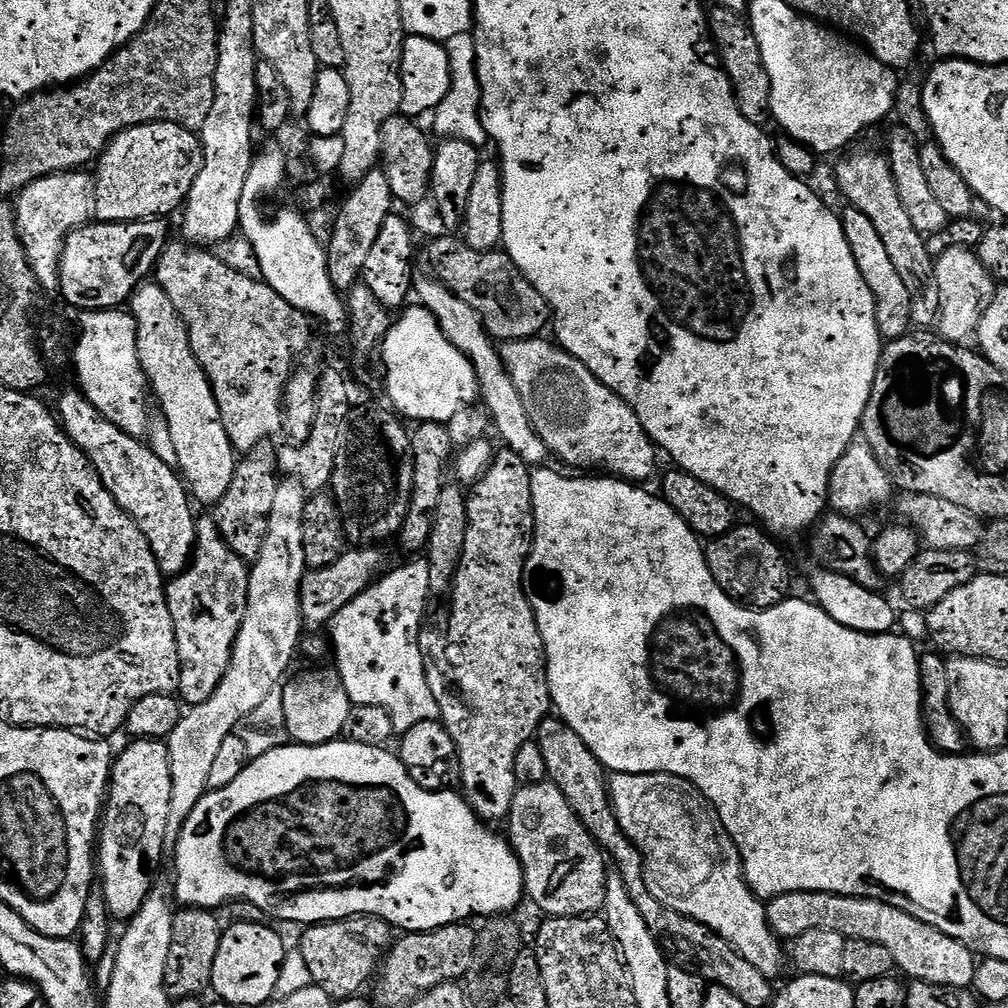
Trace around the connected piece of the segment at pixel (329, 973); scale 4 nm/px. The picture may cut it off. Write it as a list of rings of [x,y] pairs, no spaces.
[[[348,916],[345,920],[331,920],[325,924],[314,924],[303,929],[304,937],[298,944],[298,951],[302,958],[306,958],[306,966],[310,970],[313,985],[326,994],[330,994],[333,1001],[351,1000],[364,988],[364,983],[371,981],[377,975],[378,969],[394,940],[394,929],[377,916]]]

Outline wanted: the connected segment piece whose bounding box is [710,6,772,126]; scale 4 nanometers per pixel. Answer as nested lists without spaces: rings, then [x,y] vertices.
[[[716,6],[710,12],[710,36],[714,44],[720,47],[720,56],[724,59],[722,67],[732,80],[732,88],[736,92],[736,101],[740,103],[742,114],[750,122],[761,126],[767,125],[770,120],[768,99],[772,87],[770,74],[766,74],[766,66],[762,62],[758,38],[752,33],[752,25],[741,13]]]

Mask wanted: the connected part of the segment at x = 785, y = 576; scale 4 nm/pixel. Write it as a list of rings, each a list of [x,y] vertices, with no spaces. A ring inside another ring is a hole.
[[[740,524],[726,535],[715,537],[707,545],[706,555],[714,578],[728,596],[754,610],[767,611],[789,597],[792,574],[775,539],[761,527],[754,526]]]

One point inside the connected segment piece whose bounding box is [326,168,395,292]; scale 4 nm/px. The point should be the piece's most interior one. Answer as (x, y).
(359, 221)

